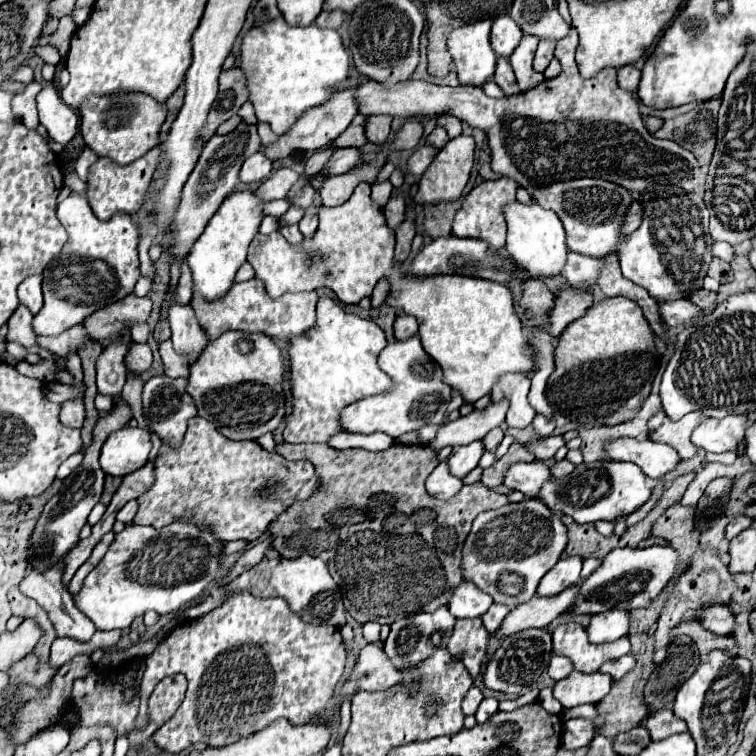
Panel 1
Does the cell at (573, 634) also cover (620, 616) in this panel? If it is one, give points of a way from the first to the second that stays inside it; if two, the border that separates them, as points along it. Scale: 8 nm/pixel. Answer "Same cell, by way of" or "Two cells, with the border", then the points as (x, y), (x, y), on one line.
Two cells, with the border (586, 629), (589, 641), (591, 641), (591, 643), (596, 644), (617, 641), (617, 639), (627, 636)

